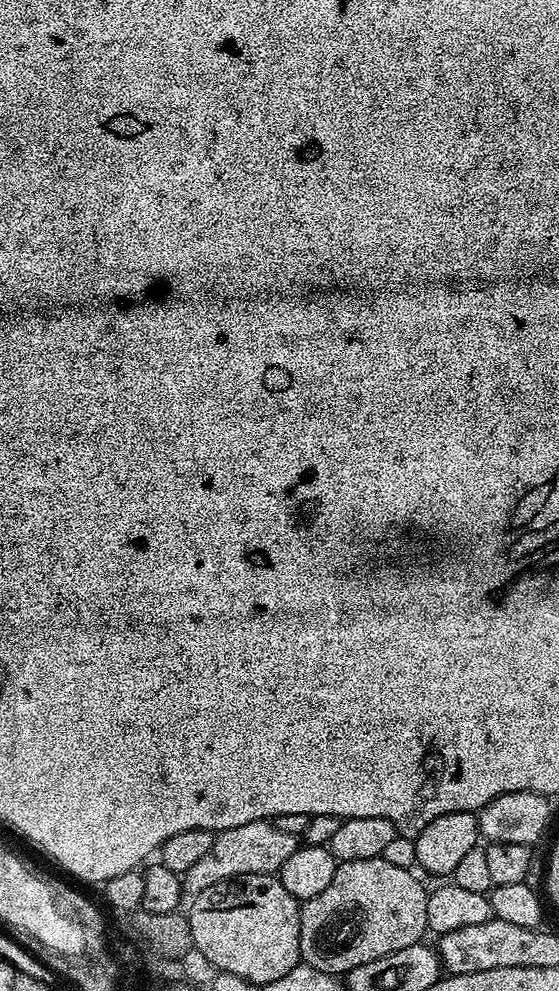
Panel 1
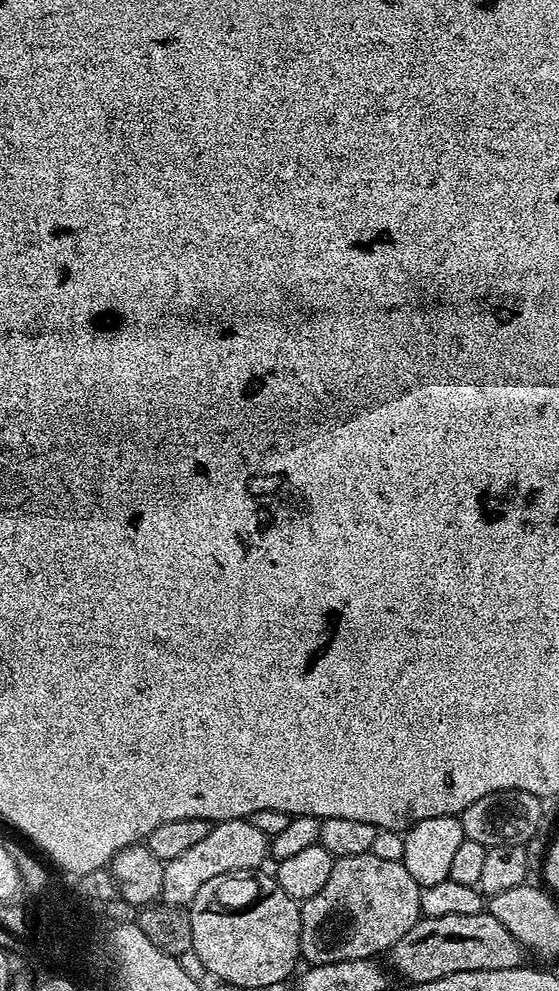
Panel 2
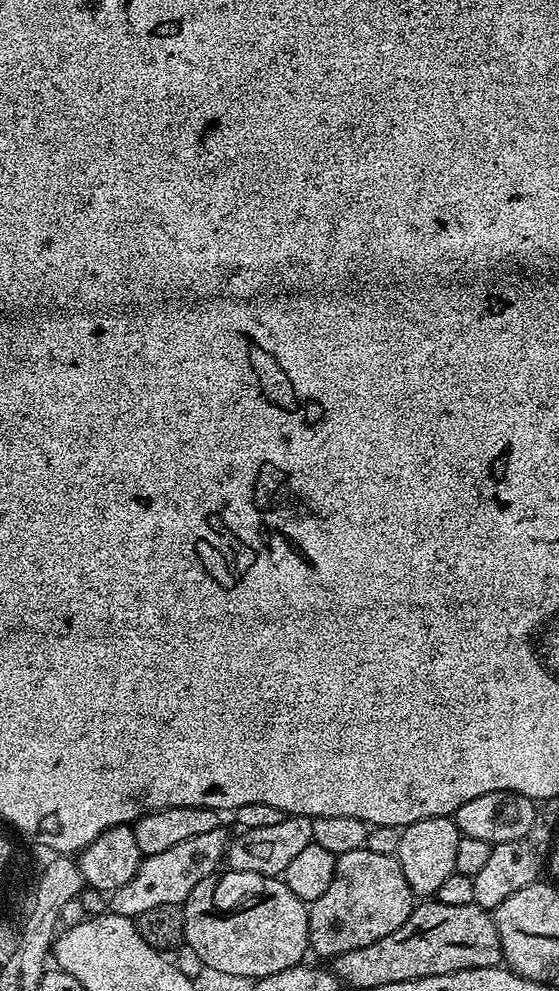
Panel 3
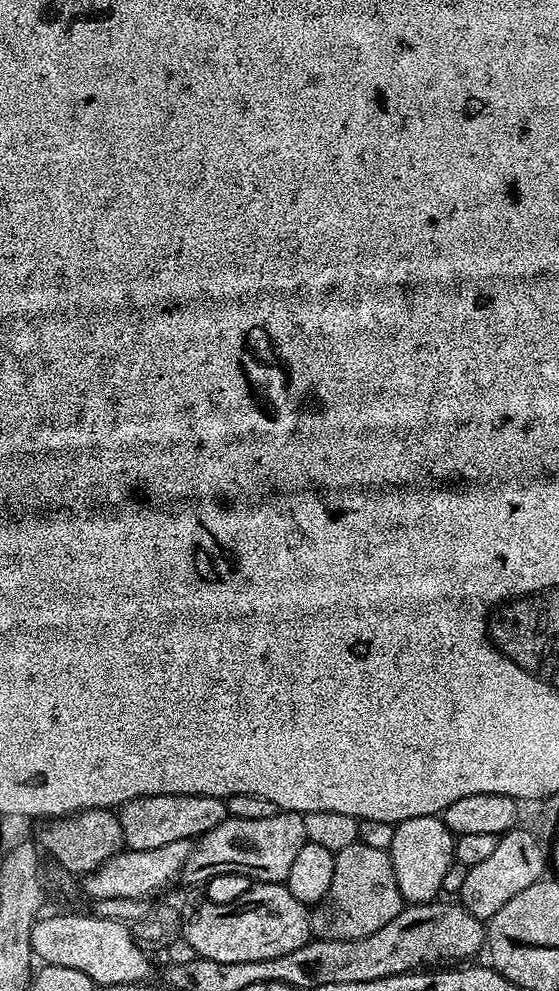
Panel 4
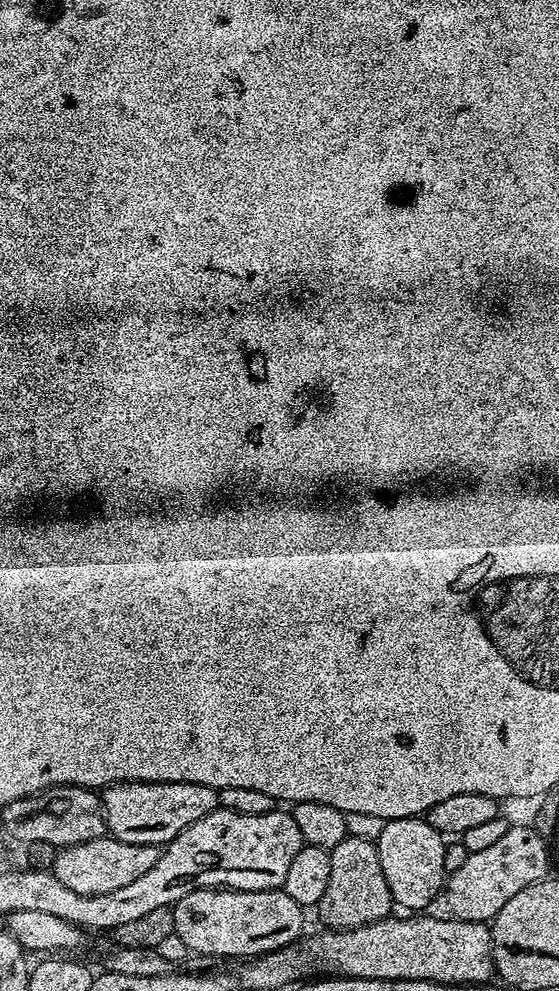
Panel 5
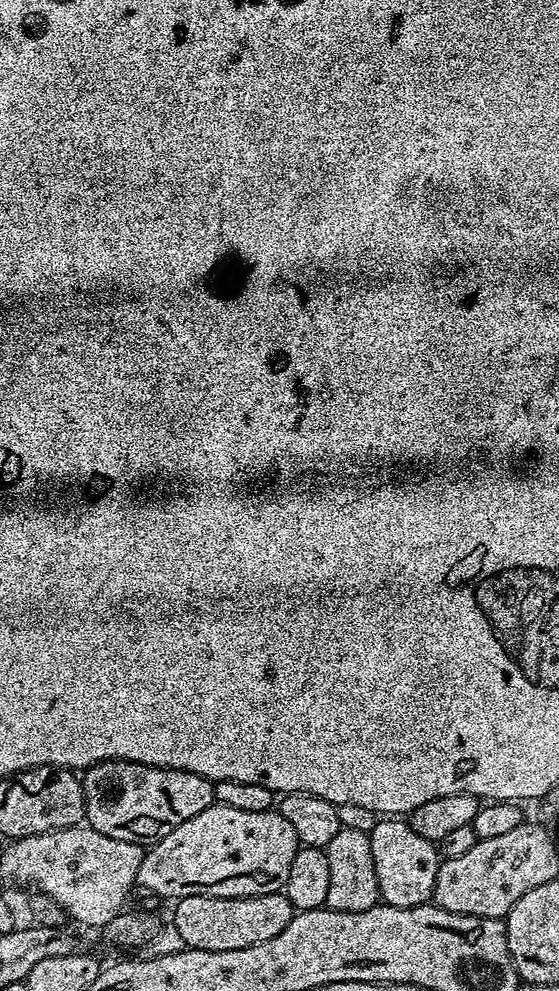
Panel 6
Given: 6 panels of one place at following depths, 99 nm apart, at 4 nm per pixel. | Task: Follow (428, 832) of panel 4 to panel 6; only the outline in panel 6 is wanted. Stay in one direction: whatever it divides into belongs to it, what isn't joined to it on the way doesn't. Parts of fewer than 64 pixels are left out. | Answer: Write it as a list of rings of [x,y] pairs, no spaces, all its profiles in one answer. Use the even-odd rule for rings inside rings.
[[[404,818],[377,819],[374,830],[368,833],[368,837],[370,854],[374,854],[374,874],[378,874],[381,901],[399,908],[413,908],[429,903],[442,863],[437,845],[422,838],[422,834],[418,834],[418,830],[414,830]]]

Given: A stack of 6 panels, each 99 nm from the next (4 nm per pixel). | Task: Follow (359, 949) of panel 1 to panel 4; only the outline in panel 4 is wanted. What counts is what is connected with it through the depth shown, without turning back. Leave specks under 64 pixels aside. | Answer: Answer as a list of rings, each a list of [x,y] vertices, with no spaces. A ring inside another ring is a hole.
[[[357,842],[336,853],[330,890],[310,912],[312,936],[317,940],[366,938],[374,930],[382,930],[386,922],[394,922],[405,906],[388,853]]]

